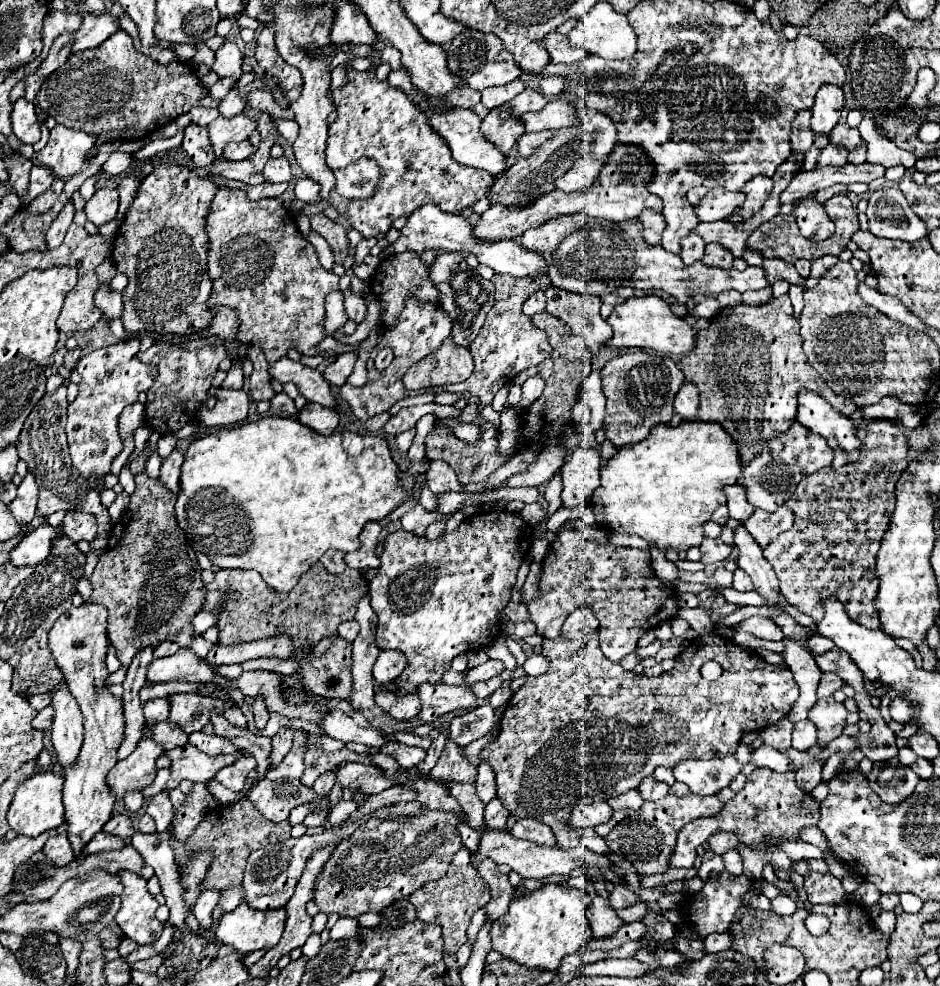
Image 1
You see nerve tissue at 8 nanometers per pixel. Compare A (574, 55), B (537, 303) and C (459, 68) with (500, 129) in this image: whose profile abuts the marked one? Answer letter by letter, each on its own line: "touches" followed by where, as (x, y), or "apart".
A: apart
B: apart
C: apart

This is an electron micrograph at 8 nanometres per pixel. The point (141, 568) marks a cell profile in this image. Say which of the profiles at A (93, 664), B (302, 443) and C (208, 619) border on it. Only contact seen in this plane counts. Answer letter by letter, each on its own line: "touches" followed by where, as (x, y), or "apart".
A: touches (107, 616)
B: touches (180, 527)
C: touches (192, 620)

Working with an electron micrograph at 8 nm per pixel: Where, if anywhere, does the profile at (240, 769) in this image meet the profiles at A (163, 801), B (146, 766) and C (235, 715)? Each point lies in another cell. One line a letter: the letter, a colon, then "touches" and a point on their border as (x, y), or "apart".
A: apart
B: apart
C: apart

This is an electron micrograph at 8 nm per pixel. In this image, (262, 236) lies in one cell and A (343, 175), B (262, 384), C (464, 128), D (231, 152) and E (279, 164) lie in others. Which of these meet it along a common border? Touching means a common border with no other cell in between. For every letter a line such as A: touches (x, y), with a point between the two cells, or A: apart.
A: apart
B: touches (262, 351)
C: apart
D: apart
E: apart

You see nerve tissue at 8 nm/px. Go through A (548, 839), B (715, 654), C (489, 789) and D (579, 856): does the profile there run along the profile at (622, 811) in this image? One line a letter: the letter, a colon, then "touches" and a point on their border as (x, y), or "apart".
A: apart
B: touches (622, 793)
C: apart
D: apart

